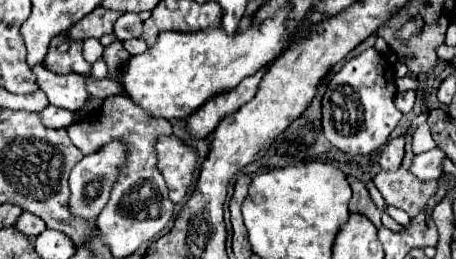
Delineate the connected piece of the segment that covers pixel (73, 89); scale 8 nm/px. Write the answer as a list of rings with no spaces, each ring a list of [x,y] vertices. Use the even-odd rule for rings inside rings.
[[[34,66],[32,70],[36,74],[36,80],[44,94],[48,96],[50,104],[62,106],[70,112],[76,112],[82,108],[82,104],[88,98],[88,92],[84,88],[84,78],[78,74],[50,74],[50,70],[44,70],[44,66]]]

